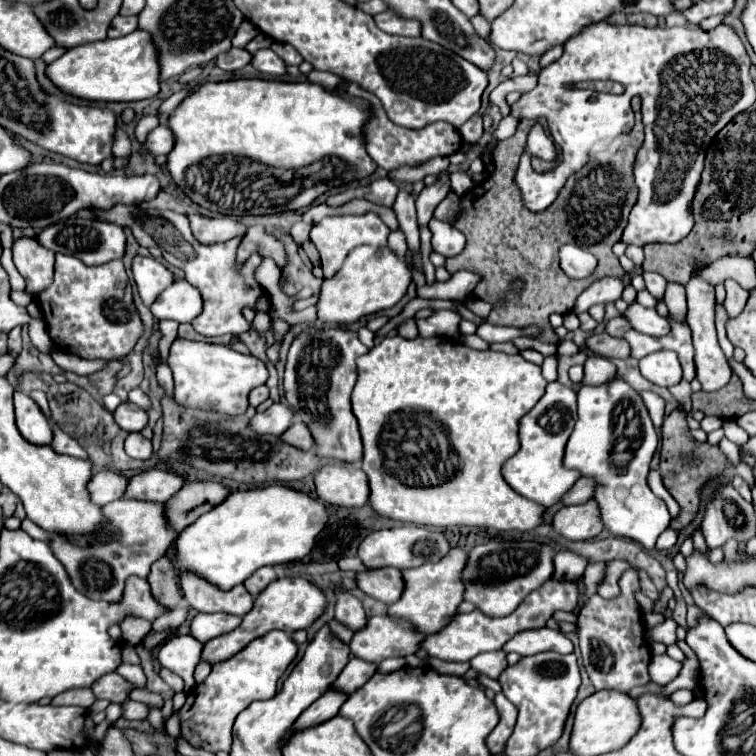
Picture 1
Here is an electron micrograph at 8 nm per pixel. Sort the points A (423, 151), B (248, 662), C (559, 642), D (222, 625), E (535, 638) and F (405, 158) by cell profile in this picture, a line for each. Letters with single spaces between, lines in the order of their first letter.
A F
B
C E
D

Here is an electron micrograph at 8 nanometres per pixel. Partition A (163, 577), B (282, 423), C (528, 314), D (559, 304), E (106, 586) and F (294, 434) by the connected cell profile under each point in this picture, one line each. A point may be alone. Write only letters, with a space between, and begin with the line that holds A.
A
B
C D
E
F

